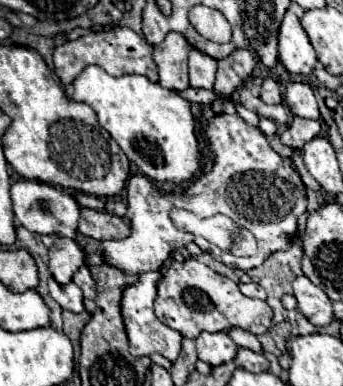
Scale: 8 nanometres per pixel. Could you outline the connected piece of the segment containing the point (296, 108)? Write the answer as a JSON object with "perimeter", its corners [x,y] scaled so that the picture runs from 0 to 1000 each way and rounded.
{"perimeter":[[[845,212],[834,223],[834,269],[851,295],[898,311],[933,311],[927,269],[910,244],[910,228],[886,212]]]}

